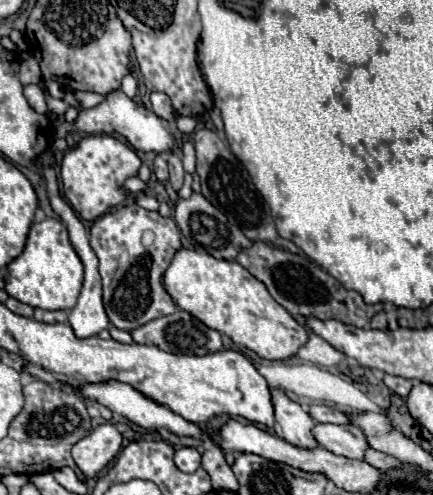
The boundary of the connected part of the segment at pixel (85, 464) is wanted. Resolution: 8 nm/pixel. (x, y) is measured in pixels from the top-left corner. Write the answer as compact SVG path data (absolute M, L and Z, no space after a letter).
M104 422L72 446L72 458L78 470L86 478L92 478L100 470L104 470L110 460L116 458L120 446L122 446L120 432L116 430L114 424Z

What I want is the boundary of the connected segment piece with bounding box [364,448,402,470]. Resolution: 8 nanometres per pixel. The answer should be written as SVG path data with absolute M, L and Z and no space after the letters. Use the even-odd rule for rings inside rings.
M368 448L368 450L364 452L364 462L368 462L368 464L374 466L374 468L380 468L380 470L400 468L400 466L402 466L402 462L398 462L396 458L390 458L390 456L386 456L384 452L376 452L376 450L372 450L372 448Z

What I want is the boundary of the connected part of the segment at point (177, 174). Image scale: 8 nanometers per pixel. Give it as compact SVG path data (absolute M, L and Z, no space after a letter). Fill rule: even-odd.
M178 152L168 154L168 170L170 170L170 184L174 190L178 190L182 186L182 180L184 180L184 168L182 168Z

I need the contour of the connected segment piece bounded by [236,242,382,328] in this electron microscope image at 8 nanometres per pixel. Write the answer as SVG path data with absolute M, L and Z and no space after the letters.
M254 242L250 248L238 252L236 262L242 264L254 278L266 284L270 296L282 304L292 316L318 318L318 320L340 320L358 328L368 328L370 318L382 310L382 304L366 304L354 290L346 290L336 278L306 256L290 254L280 248L272 248L264 242Z

